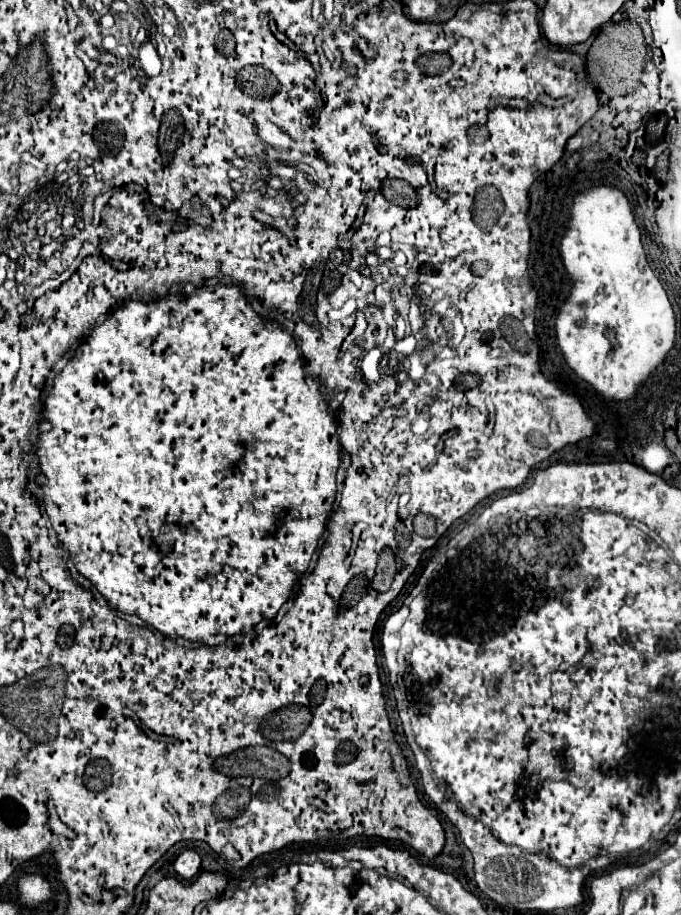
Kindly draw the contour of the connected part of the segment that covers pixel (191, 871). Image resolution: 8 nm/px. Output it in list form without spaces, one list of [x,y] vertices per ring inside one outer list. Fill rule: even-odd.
[[[184,849],[174,861],[174,869],[182,879],[192,879],[200,871],[200,855],[194,849]]]

